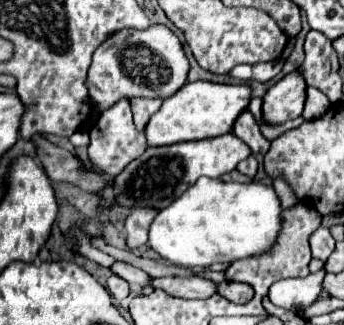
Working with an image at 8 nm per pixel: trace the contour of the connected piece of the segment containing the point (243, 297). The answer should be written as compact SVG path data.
M221 281L217 293L225 295L233 303L247 303L253 297L253 287L247 283L233 283L233 281Z

